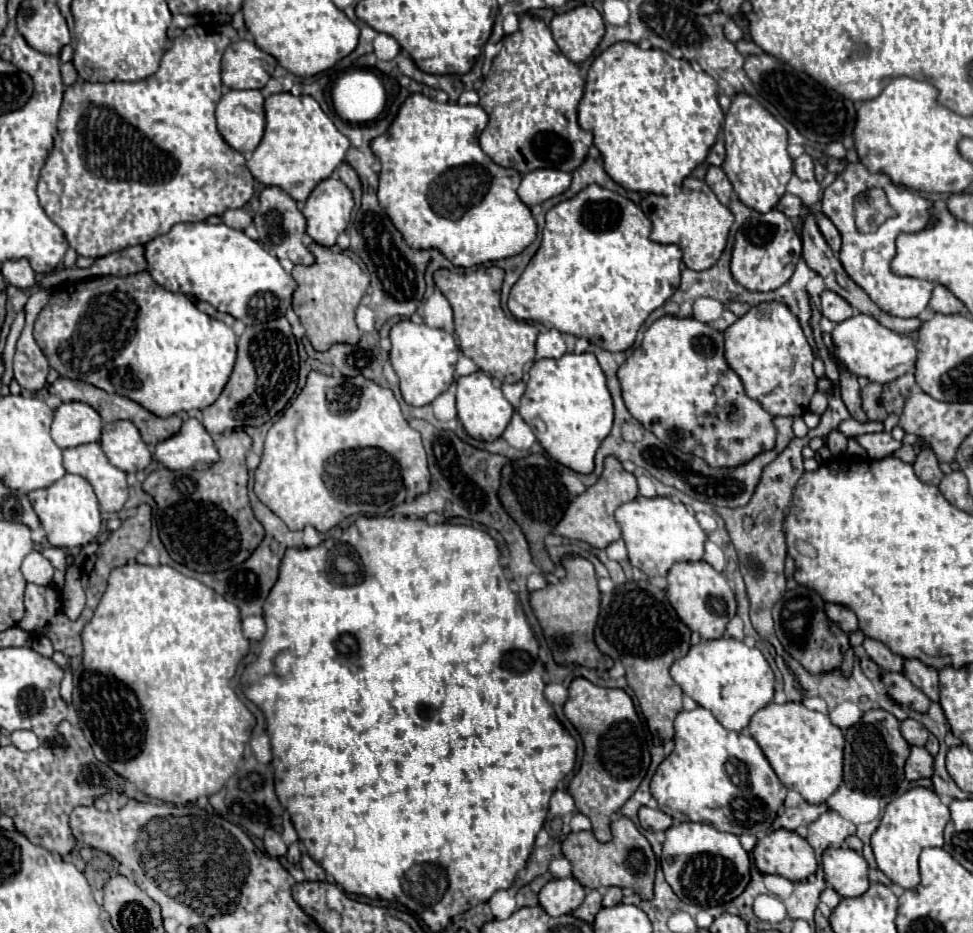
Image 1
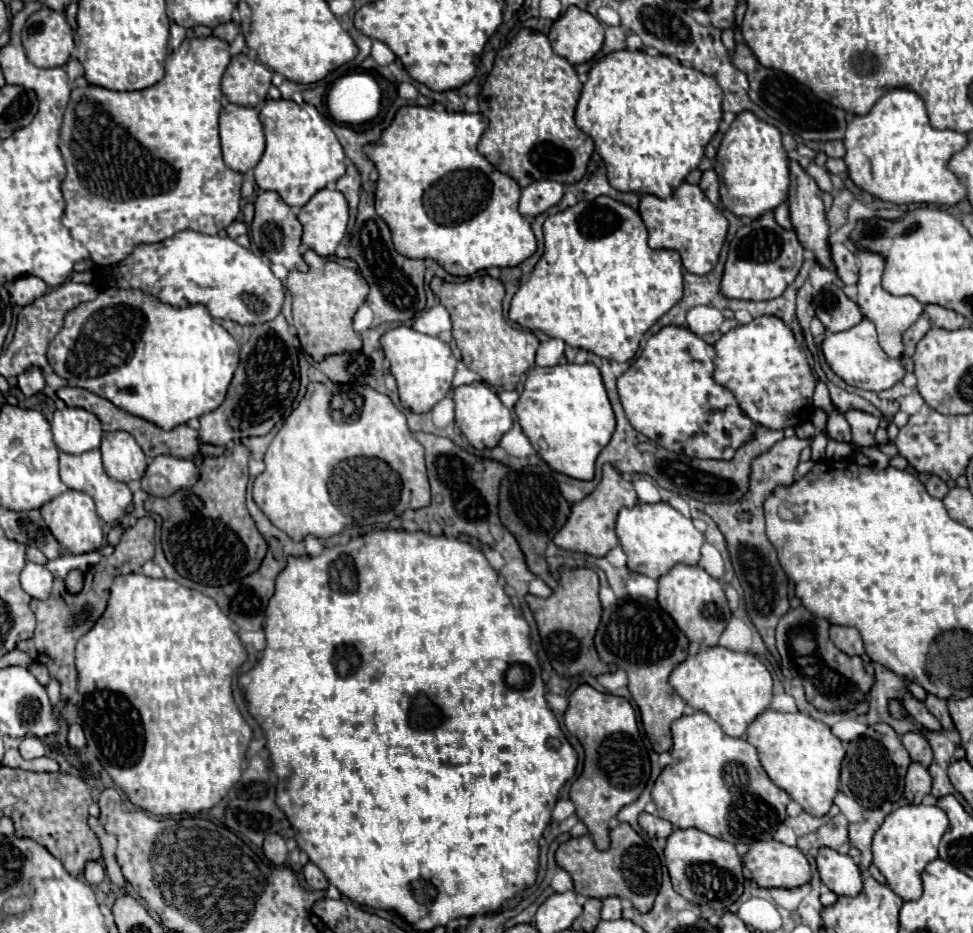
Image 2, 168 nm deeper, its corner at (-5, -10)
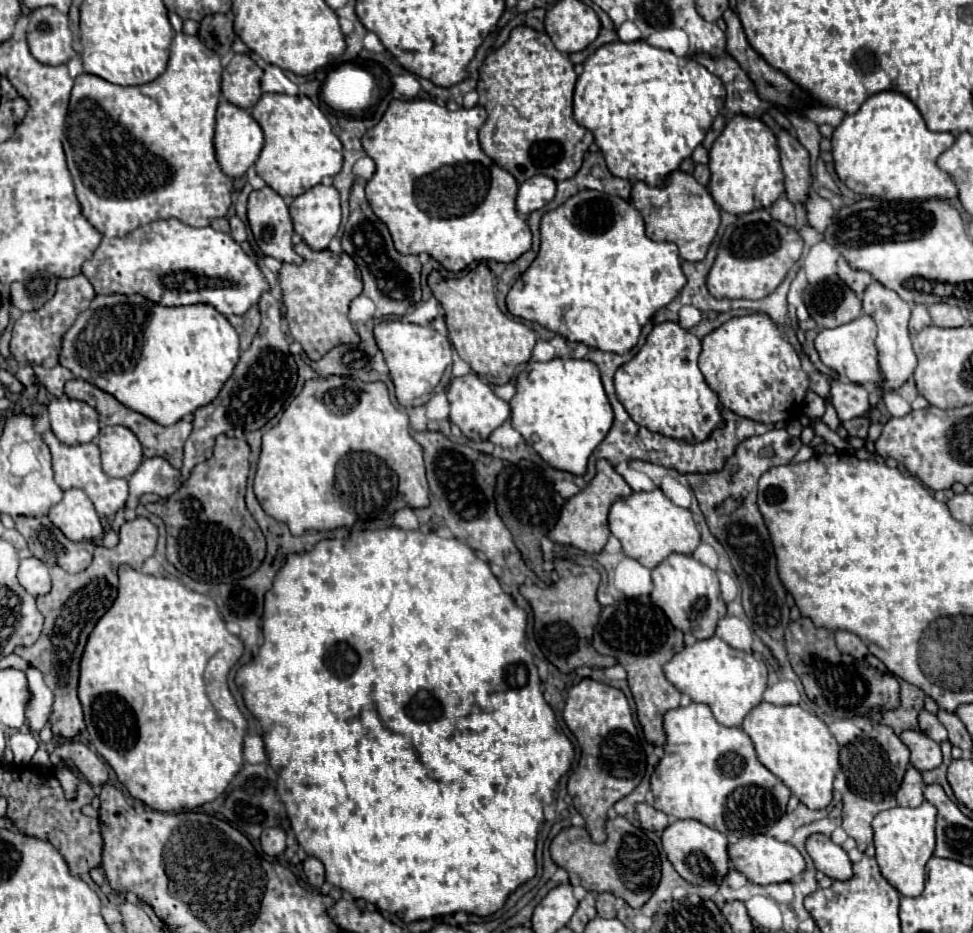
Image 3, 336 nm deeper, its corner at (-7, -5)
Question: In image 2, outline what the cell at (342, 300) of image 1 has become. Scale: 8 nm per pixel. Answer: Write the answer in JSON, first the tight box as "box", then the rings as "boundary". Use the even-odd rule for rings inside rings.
{"box":[286,250,368,362],"boundary":[[[314,250],[302,254],[308,264],[308,272],[290,272],[286,278],[286,288],[292,296],[292,318],[298,330],[298,340],[304,352],[308,352],[314,362],[340,352],[354,352],[362,348],[360,336],[352,328],[354,312],[364,304],[368,296],[368,284],[362,276],[338,264],[332,258],[322,258]]]}

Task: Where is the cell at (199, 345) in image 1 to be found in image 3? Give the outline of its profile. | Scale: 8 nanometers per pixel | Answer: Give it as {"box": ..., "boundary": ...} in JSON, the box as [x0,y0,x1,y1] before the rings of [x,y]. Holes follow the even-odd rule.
{"box":[60,295,240,425],"boundary":[[[96,295],[86,311],[82,311],[74,325],[62,335],[60,349],[60,365],[70,369],[76,377],[96,385],[98,389],[116,397],[128,409],[146,415],[148,419],[160,425],[174,425],[186,413],[194,413],[196,409],[212,403],[222,385],[232,375],[238,355],[240,343],[234,327],[228,323],[224,315],[220,315],[212,305],[188,305],[188,307],[164,307],[142,295]],[[120,303],[128,303],[128,307],[148,307],[148,327],[144,327],[144,351],[140,351],[140,359],[136,359],[136,367],[132,371],[108,371],[108,375],[100,375],[100,371],[88,371],[84,363],[76,363],[76,351],[72,351],[72,343],[76,343],[76,331],[88,323],[88,315],[96,311],[96,307],[120,307]]]}

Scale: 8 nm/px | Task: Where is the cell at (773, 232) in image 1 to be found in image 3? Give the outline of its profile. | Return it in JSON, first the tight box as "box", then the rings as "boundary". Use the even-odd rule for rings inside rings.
{"box":[708,209,802,299],"boundary":[[[766,209],[740,215],[722,235],[718,257],[708,273],[708,291],[718,299],[762,299],[784,281],[790,267],[800,259],[802,245],[796,229],[772,219]]]}

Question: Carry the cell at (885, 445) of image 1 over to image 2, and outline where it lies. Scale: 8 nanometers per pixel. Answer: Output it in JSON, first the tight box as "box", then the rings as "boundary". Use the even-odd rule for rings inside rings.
{"box":[846,410,880,446],"boundary":[[[848,410],[846,420],[852,428],[852,444],[856,446],[876,446],[874,434],[876,432],[876,424],[880,422],[876,416],[864,412],[864,410]]]}

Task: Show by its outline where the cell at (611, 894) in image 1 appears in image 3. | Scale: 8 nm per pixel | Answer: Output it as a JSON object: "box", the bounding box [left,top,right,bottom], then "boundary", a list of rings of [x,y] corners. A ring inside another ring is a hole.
{"box":[596,893,616,917],"boundary":[[[612,893],[596,895],[596,911],[598,911],[598,915],[600,917],[616,917],[614,901],[616,901],[616,897]]]}

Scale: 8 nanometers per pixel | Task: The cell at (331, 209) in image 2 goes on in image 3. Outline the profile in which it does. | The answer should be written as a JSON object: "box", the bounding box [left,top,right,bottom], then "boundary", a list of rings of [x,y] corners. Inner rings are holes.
{"box":[290,185,342,249],"boundary":[[[314,185],[294,199],[290,215],[294,219],[294,231],[312,249],[328,249],[328,243],[338,233],[342,221],[340,193],[336,187]]]}

